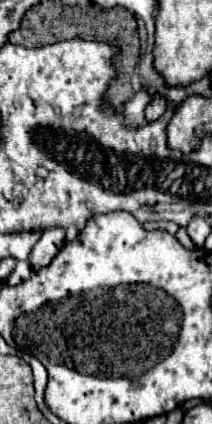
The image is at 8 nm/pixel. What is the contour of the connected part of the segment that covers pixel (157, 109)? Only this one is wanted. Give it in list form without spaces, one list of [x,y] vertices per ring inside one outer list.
[[[156,96],[150,104],[148,104],[148,108],[146,108],[146,120],[148,122],[156,122],[162,114],[164,114],[164,100],[160,98],[160,96]]]

